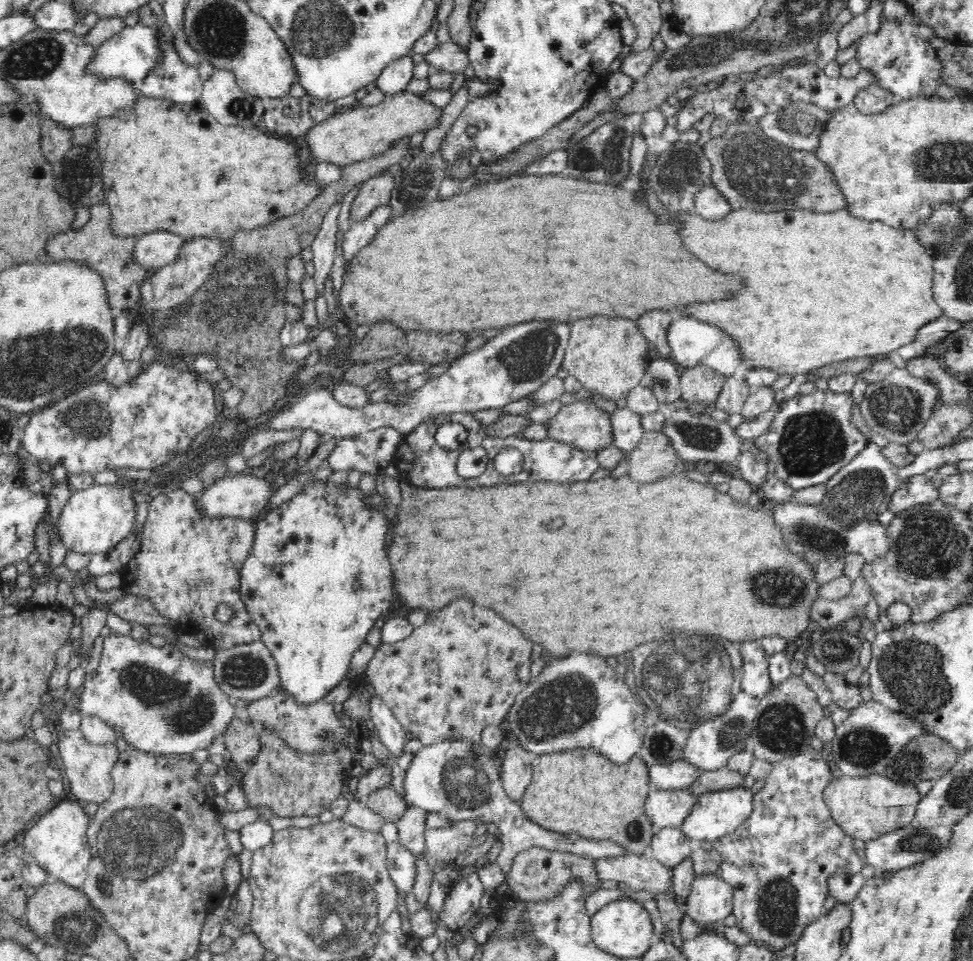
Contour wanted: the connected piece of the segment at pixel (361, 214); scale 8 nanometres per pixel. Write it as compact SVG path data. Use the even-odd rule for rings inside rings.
M393 171L381 173L371 180L364 181L352 203L350 224L366 220L376 208L389 207L394 186Z

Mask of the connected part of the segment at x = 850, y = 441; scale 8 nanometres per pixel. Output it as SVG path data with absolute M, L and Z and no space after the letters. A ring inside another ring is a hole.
M838 392L838 414L800 414L798 402L790 400L794 414L780 414L780 405L768 432L754 438L754 446L768 454L768 473L793 490L824 484L867 444L858 426L852 424L851 393Z

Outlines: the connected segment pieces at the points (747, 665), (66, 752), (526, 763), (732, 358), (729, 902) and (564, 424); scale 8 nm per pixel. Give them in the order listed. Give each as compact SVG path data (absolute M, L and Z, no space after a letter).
M758 642L740 643L740 648L743 655L743 692L760 699L773 688L769 660L766 660Z
M79 729L58 733L58 744L55 748L64 763L66 777L68 777L70 792L81 800L98 805L106 802L115 790L112 772L119 760L119 751L116 744L102 744L96 746L86 742Z
M520 746L506 751L500 766L503 790L514 802L519 803L526 787L531 783L534 756Z
M680 318L673 320L668 328L668 343L670 343L670 358L681 369L704 367L710 372L721 376L723 379L734 376L743 361L742 349L734 337L716 328L714 324L704 324L696 318Z
M720 874L695 875L690 894L686 898L687 912L703 929L708 924L721 923L733 913L734 885Z
M586 401L562 405L544 426L548 439L585 451L603 449L613 437L608 413Z

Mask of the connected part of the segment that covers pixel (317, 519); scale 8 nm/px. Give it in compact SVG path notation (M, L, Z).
M312 480L302 494L293 496L290 500L283 502L279 507L266 511L261 517L256 519L256 536L254 544L250 550L248 558L244 561L241 568L241 595L250 617L258 629L262 632L261 641L270 650L272 657L277 665L280 682L282 688L292 698L296 699L298 705L308 707L327 698L330 692L338 686L339 682L344 682L346 674L350 670L350 660L354 656L354 652L366 642L367 634L374 626L377 619L380 619L388 610L390 600L392 600L392 588L394 588L394 580L392 580L392 568L390 568L390 560L386 558L385 537L389 533L389 521L385 517L383 511L378 511L376 507L366 506L362 498L366 497L360 487L352 488L350 483L344 483L336 486L329 481Z

